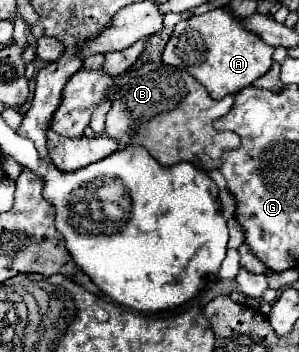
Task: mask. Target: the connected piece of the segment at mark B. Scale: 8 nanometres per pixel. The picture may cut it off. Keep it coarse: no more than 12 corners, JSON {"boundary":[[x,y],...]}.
{"boundary":[[146,62],[114,78],[106,136],[162,166],[220,168],[234,96]]}

